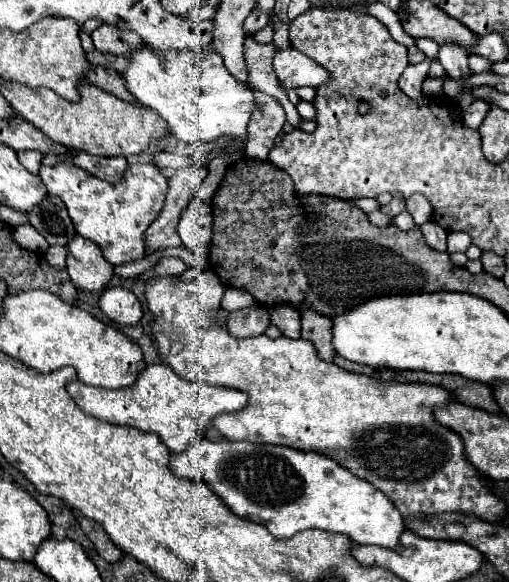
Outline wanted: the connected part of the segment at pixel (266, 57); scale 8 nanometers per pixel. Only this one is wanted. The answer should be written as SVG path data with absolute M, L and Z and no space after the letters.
M252 36L244 40L244 60L246 60L246 68L248 68L248 84L258 92L278 98L278 102L282 104L282 108L286 112L286 122L292 124L296 130L300 130L302 118L298 116L296 106L290 102L286 90L280 86L276 72L272 68L276 50L278 48L274 42L260 44Z

